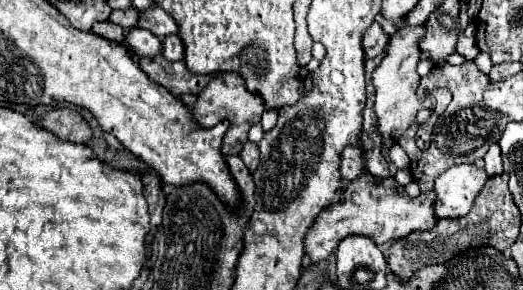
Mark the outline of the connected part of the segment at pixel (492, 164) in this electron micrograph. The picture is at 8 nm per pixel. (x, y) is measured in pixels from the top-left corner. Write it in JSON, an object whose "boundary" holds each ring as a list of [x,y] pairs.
{"boundary":[[[498,144],[490,146],[490,150],[484,156],[484,162],[486,162],[484,170],[488,172],[488,176],[494,176],[494,174],[502,172],[502,158],[500,158],[500,146]]]}

